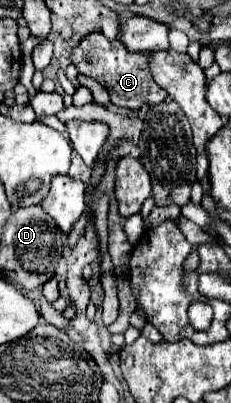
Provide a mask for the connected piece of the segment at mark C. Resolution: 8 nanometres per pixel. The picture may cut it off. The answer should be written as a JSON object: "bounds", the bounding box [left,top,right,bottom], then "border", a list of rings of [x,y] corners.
{"bounds":[74,33,168,109],"border":[[[90,33],[86,39],[82,39],[82,43],[78,47],[74,47],[74,65],[78,67],[78,71],[86,77],[96,79],[100,85],[106,87],[110,101],[116,107],[128,107],[128,109],[140,109],[140,105],[144,101],[156,105],[162,103],[168,93],[158,87],[154,83],[154,79],[150,77],[150,69],[148,69],[148,55],[150,53],[130,53],[122,41],[108,41],[102,33]]]}

